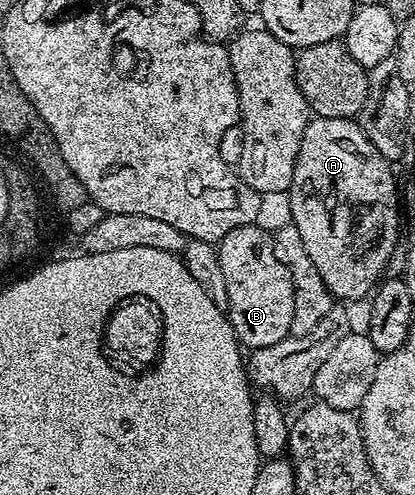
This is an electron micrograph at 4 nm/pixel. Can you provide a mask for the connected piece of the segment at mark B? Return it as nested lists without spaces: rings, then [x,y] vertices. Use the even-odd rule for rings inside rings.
[[[255,224],[243,225],[218,242],[218,263],[222,267],[222,279],[226,279],[226,299],[228,300],[228,322],[241,346],[249,350],[270,347],[290,334],[290,319],[294,313],[294,287],[290,271],[278,263],[274,255],[272,233],[259,229]]]

